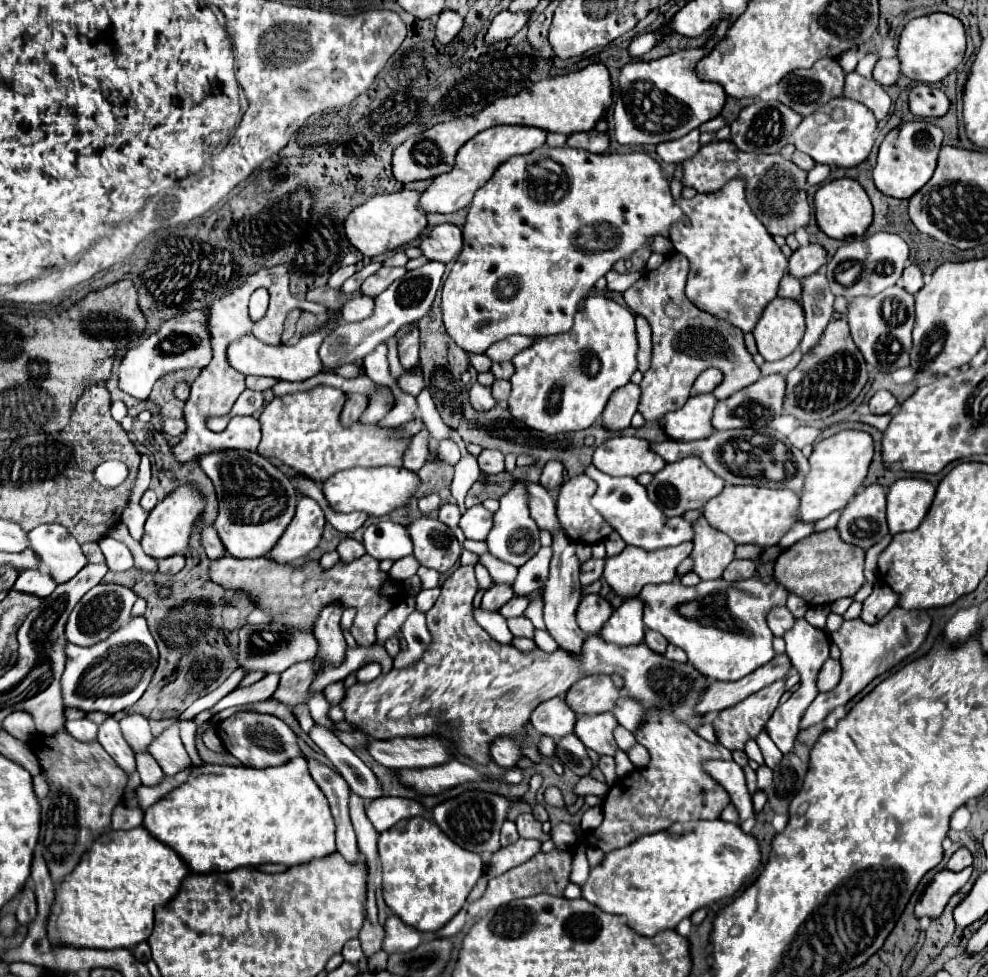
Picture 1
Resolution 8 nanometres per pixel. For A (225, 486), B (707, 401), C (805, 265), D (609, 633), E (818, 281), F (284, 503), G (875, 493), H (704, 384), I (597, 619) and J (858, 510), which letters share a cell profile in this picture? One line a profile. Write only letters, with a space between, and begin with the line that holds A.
A F
B
C
D
E
G J
H
I

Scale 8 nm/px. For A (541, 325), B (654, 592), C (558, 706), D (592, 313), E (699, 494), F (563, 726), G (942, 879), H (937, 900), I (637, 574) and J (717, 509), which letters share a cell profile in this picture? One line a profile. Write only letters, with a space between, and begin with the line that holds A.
A
B
C F
D
E
G H
I
J

